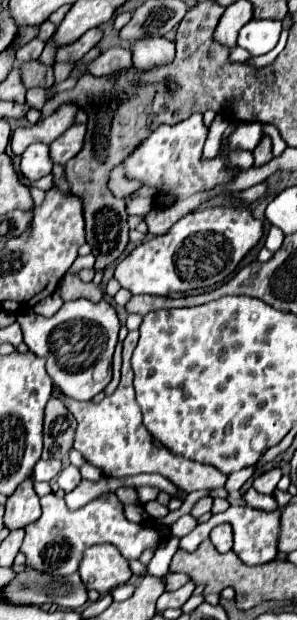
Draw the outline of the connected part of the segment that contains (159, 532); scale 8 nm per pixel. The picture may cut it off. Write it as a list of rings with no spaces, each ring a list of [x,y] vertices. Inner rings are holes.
[[[114,492],[102,494],[100,498],[88,502],[86,506],[74,512],[68,510],[66,502],[54,494],[40,498],[40,504],[42,504],[42,516],[26,528],[22,552],[26,556],[28,566],[40,568],[40,572],[48,572],[52,576],[66,576],[76,572],[82,560],[82,552],[88,546],[108,542],[108,544],[114,544],[124,558],[132,560],[132,558],[138,558],[146,548],[158,546],[160,540],[170,534],[168,526],[154,524],[150,528],[144,528],[142,524],[128,522],[124,518],[122,504],[114,496]]]

